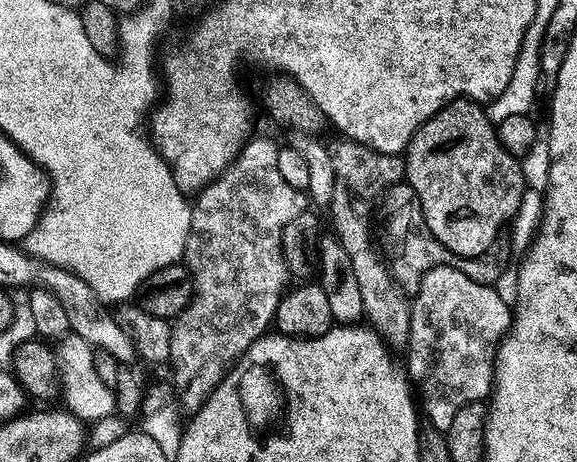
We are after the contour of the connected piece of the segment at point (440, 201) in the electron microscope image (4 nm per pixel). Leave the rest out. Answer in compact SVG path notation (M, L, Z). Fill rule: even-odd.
M458 97L455 101L450 101L440 111L436 111L436 115L432 115L432 119L428 119L423 125L414 133L409 145L404 150L404 160L406 163L405 180L410 181L413 196L417 197L422 214L426 220L427 227L430 228L430 233L438 242L443 245L448 251L452 251L455 258L461 259L463 257L475 257L481 253L487 253L490 249L495 248L498 237L498 232L502 229L502 224L513 222L516 211L520 207L520 199L524 199L528 188L526 182L526 173L522 170L523 162L519 158L514 157L505 147L500 143L498 138L498 130L495 122L490 120L485 108L477 101L470 101L466 97Z

